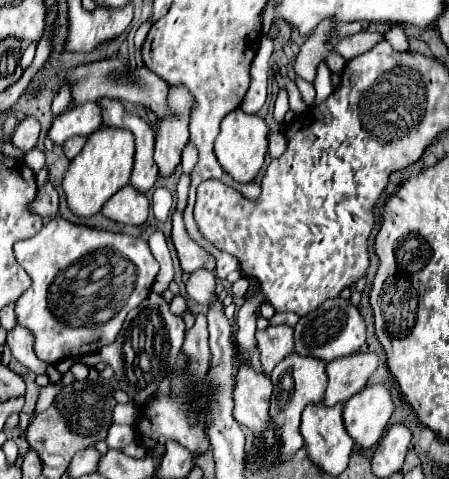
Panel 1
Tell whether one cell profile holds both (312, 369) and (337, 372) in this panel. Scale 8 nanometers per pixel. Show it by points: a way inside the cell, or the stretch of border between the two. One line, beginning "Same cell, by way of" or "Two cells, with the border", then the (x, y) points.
Two cells, with the border (323, 402), (323, 397), (326, 393), (327, 388), (327, 363)

